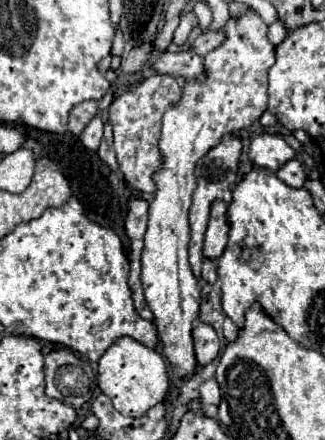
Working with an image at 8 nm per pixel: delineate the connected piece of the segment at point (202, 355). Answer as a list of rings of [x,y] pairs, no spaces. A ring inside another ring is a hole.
[[[197,322],[193,328],[193,340],[195,340],[195,356],[201,366],[211,362],[219,354],[221,342],[219,342],[219,336],[213,330],[213,326],[209,326],[205,322]]]

